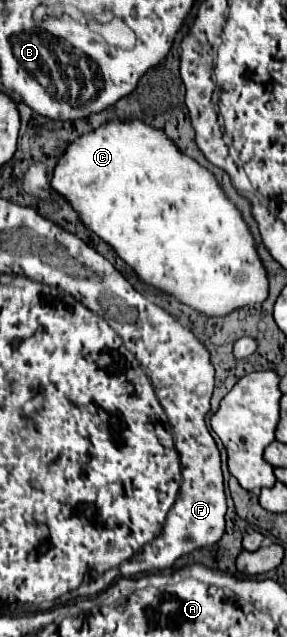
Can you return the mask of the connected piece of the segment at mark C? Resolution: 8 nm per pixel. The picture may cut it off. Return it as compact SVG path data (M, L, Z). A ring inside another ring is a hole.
M114 119L114 121L106 121L104 125L100 125L98 129L92 129L84 135L80 135L76 141L72 141L64 153L58 157L58 163L56 163L56 169L54 169L54 175L52 175L52 187L56 193L60 193L68 205L72 205L72 209L76 211L78 219L82 221L82 225L92 231L94 235L98 235L106 245L110 245L114 249L114 253L140 277L140 281L144 281L146 285L178 299L180 303L192 307L194 311L198 311L200 315L204 317L224 317L236 309L242 309L242 307L248 307L248 305L256 305L256 303L264 303L264 299L268 297L268 275L266 275L266 269L264 269L264 263L256 251L256 245L254 245L254 237L246 225L246 221L242 219L242 213L238 211L236 205L232 205L232 201L226 197L224 189L220 187L218 179L214 177L212 171L208 171L206 167L202 167L198 161L194 161L192 157L184 155L176 143L160 129L140 121L140 119L128 119L128 121L122 121L122 119Z

